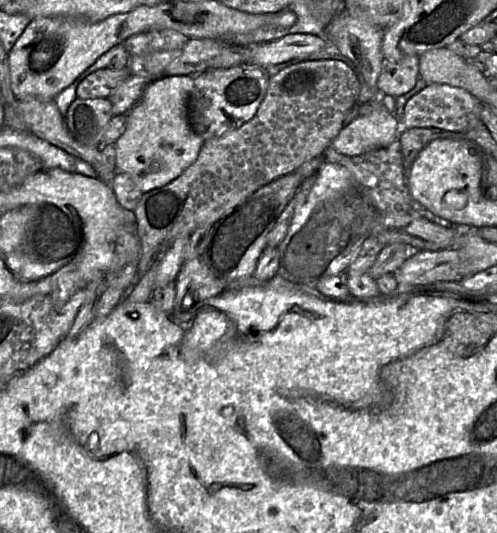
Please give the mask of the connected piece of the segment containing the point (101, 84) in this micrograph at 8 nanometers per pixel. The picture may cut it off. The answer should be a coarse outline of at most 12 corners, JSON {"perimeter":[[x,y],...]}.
{"perimeter":[[128,67],[99,69],[76,88],[79,99],[108,98],[131,76]]}

